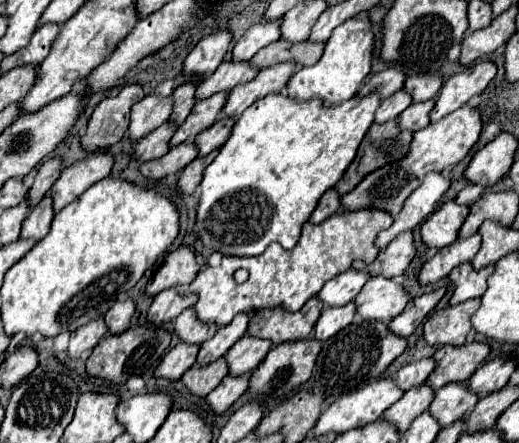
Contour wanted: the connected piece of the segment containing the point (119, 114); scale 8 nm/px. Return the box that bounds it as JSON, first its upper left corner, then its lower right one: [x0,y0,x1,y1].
[82,85,144,151]

